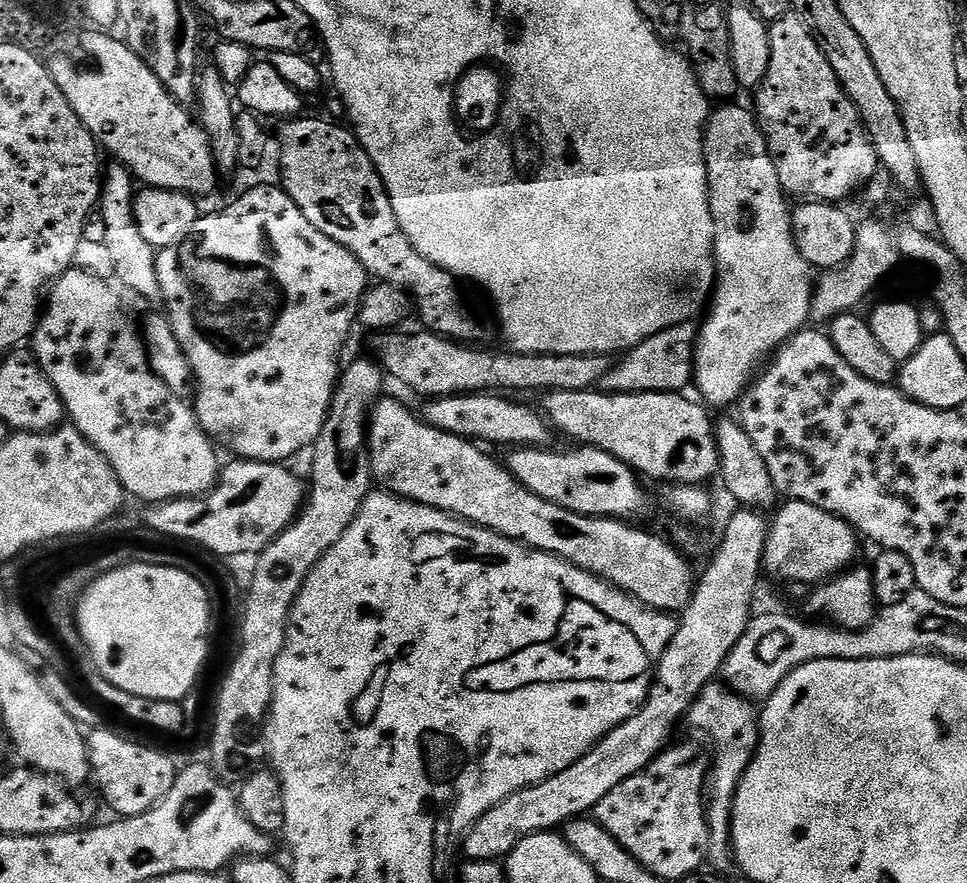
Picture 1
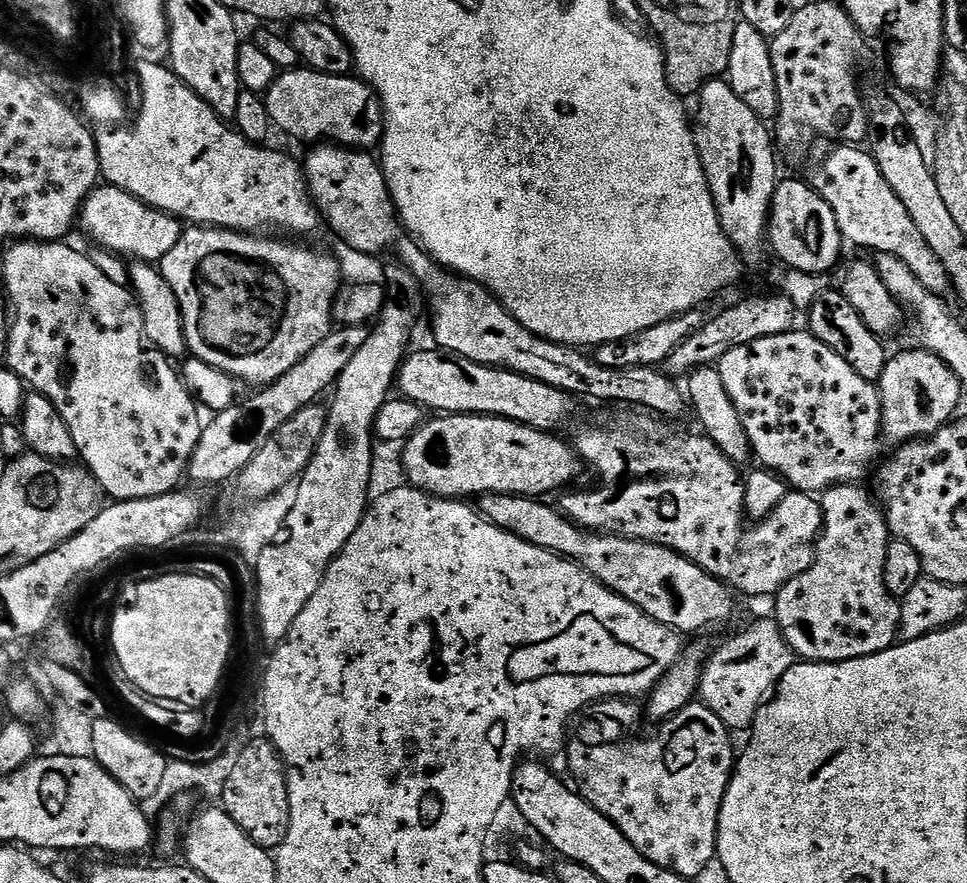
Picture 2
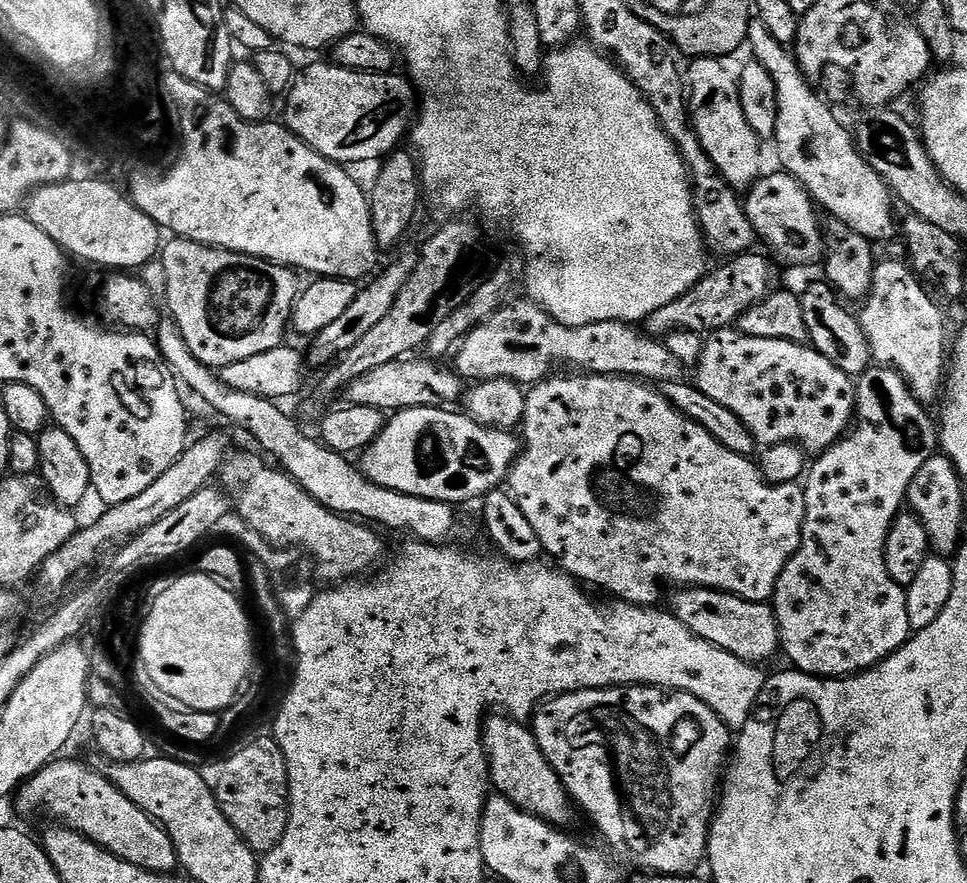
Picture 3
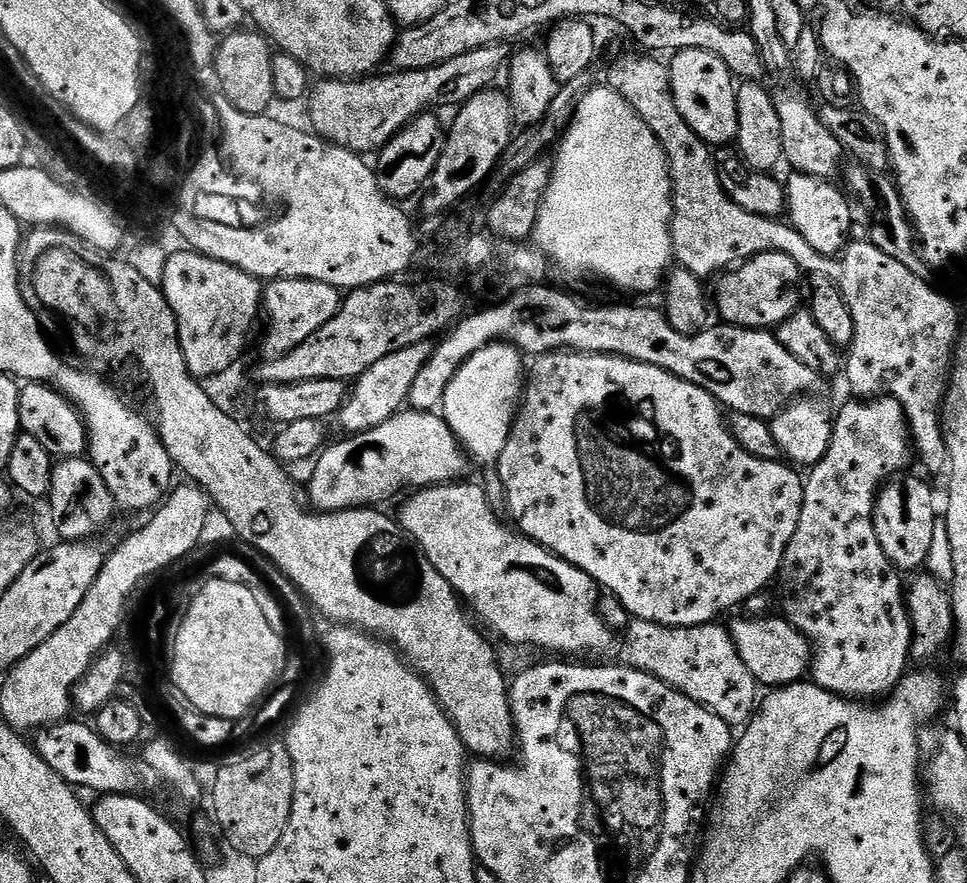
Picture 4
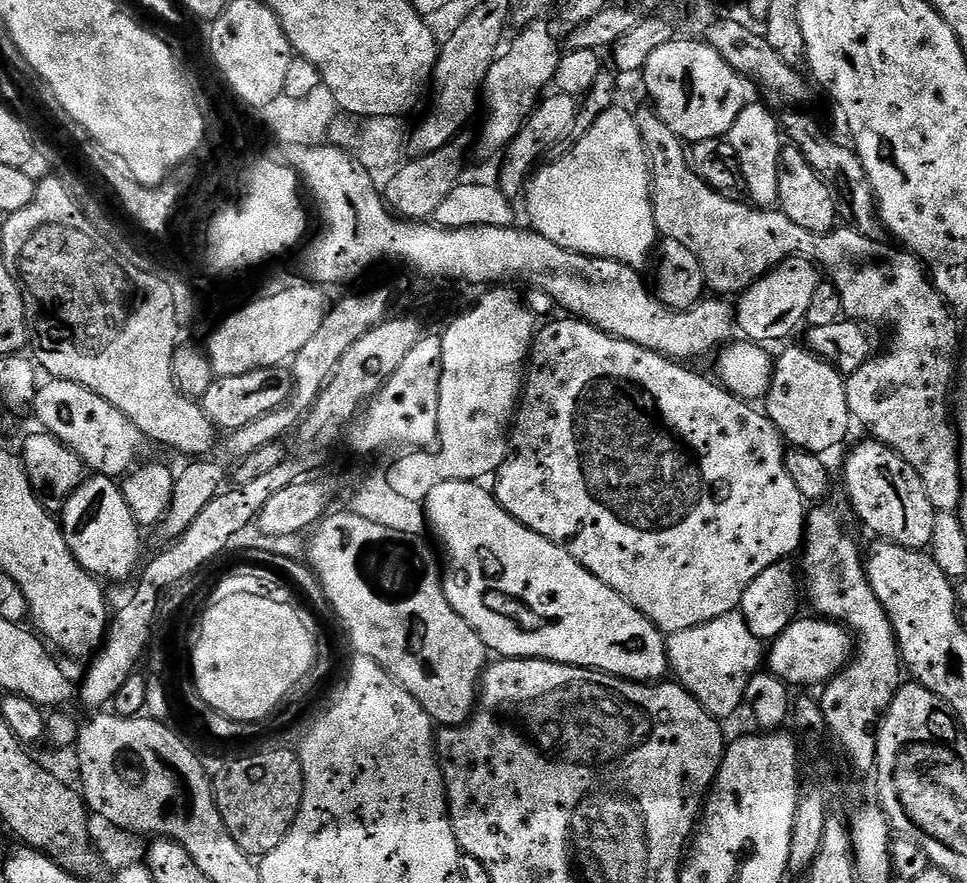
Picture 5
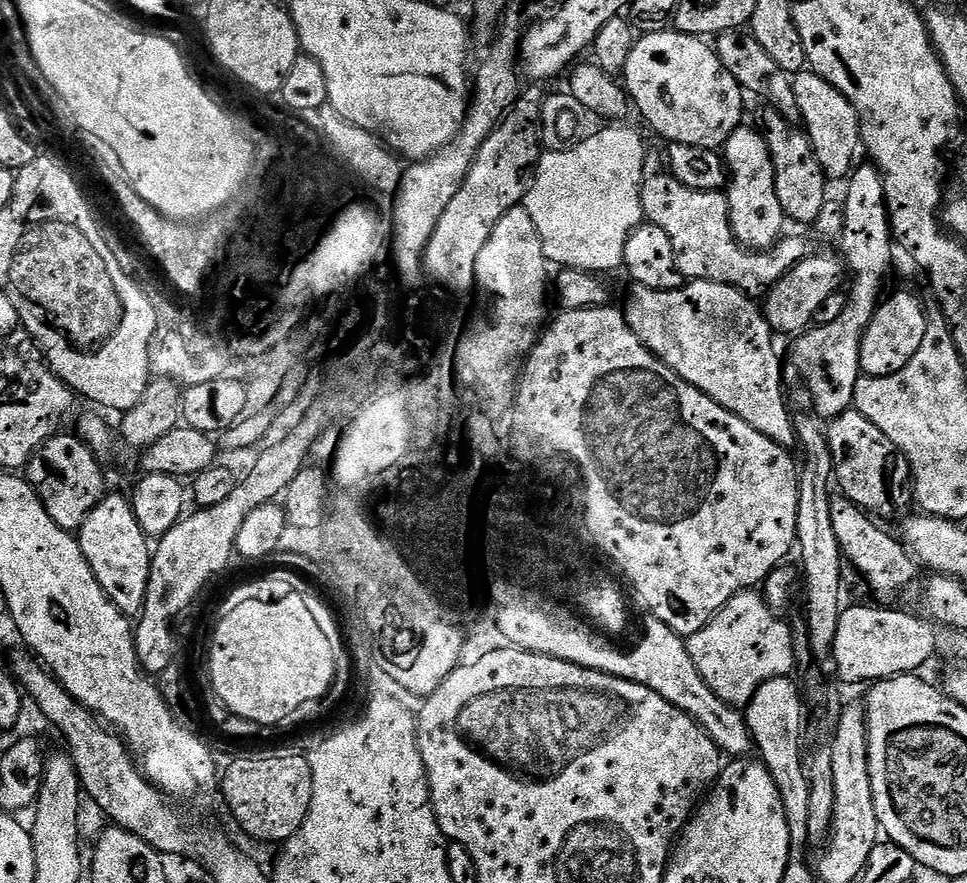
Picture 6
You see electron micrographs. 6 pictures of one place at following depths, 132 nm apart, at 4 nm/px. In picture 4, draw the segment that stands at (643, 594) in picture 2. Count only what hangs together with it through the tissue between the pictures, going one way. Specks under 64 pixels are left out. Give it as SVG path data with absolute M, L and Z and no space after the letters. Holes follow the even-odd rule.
M768 616L765 620L736 620L730 624L732 641L742 662L746 662L746 670L750 670L757 685L768 690L801 683L809 675L812 663L812 647L808 645L808 639L790 626L788 620L776 616Z

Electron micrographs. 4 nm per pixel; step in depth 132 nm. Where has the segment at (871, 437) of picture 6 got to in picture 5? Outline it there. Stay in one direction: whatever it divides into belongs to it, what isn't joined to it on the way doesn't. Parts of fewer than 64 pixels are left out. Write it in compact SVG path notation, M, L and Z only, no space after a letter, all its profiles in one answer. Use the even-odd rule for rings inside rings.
M864 438L857 446L856 453L844 468L844 488L848 491L847 503L855 519L857 516L876 538L917 550L927 549L931 545L937 510L930 502L930 494L926 494L926 486L918 470L914 470L910 462L903 460L881 440Z

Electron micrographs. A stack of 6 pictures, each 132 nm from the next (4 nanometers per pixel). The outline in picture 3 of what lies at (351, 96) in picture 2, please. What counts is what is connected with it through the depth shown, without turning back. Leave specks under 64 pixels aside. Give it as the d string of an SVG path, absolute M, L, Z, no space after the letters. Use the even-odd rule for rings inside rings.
M312 64L301 71L292 81L284 100L282 123L300 141L310 146L318 154L336 164L353 166L364 164L367 160L379 161L397 151L400 139L409 135L418 116L418 93L413 81L407 75L396 76L392 72L355 72L339 68L336 64Z

